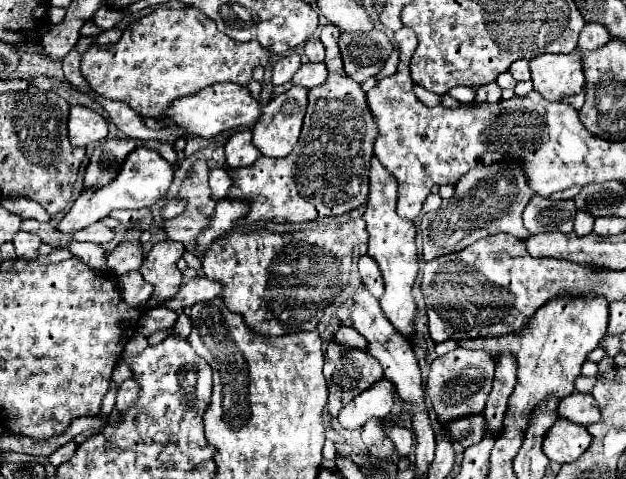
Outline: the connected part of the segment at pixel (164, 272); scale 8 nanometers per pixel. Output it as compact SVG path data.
M165 239L155 243L147 253L141 265L141 275L145 277L145 281L155 285L155 305L179 291L181 271L177 269L177 261L181 259L183 251L185 247L181 243Z

